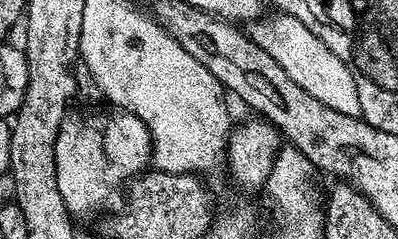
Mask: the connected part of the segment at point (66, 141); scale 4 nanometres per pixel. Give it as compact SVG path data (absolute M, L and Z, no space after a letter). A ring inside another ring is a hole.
M121 112L113 113L117 114L111 115L110 118L105 114L81 114L78 118L66 116L61 122L61 134L55 140L51 165L53 176L59 183L61 198L69 207L70 215L91 213L93 206L101 206L108 200L109 190L117 190L121 185L122 189L130 179L136 178L142 173L143 168L150 165L151 143L148 128L142 126L137 118Z

